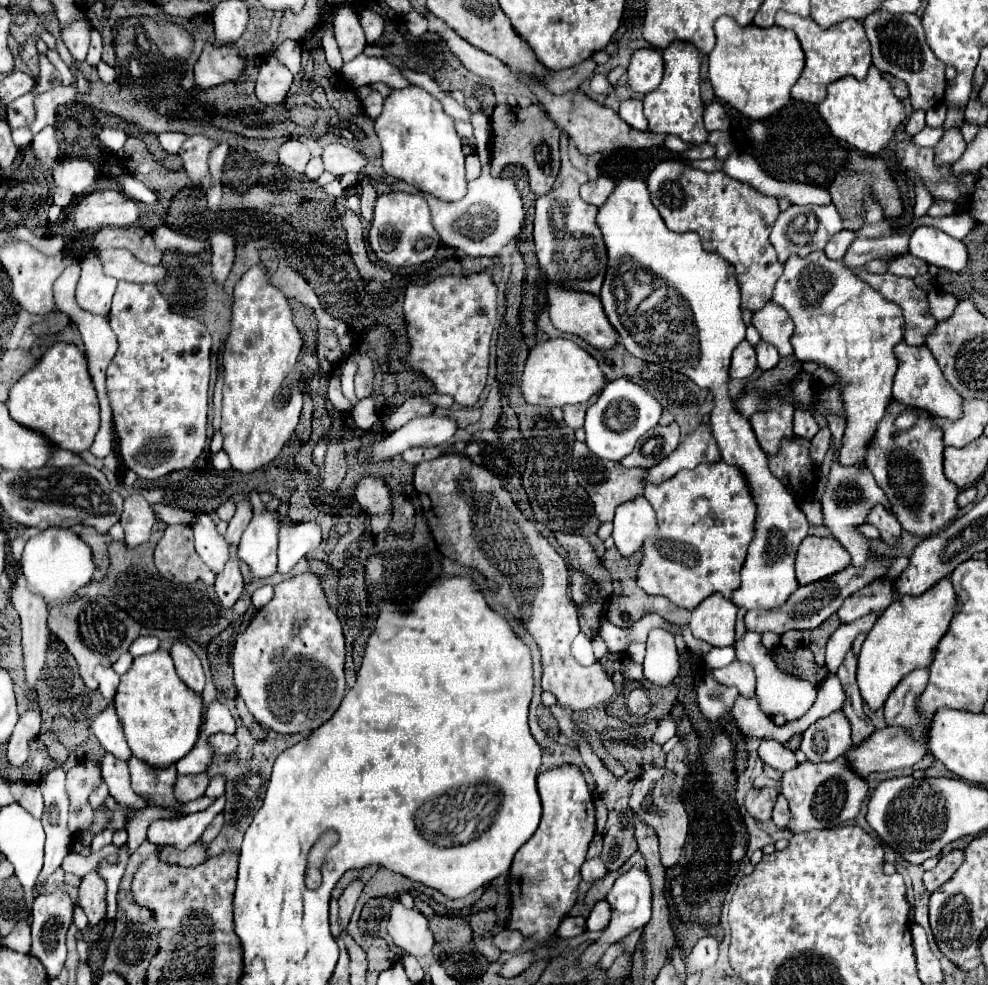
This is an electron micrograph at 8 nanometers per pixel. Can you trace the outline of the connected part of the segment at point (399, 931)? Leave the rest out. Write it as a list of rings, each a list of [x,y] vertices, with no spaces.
[[[398,898],[392,902],[388,934],[406,954],[426,956],[434,948],[434,936],[428,928],[426,916],[422,916],[416,908],[406,908]]]

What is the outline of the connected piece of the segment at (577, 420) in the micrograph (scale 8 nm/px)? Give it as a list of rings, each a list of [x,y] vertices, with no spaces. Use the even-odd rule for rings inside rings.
[[[576,404],[576,406],[564,406],[564,422],[572,428],[578,430],[584,426],[584,414],[588,410],[588,404]]]

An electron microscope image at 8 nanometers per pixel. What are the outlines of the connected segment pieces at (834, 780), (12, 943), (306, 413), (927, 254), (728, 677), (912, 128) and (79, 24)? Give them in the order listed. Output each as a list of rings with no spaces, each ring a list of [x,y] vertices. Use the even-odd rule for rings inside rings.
[[[844,758],[834,762],[804,762],[798,768],[784,772],[782,778],[782,794],[790,804],[792,822],[788,822],[788,832],[806,832],[816,828],[838,828],[856,818],[860,812],[862,800],[868,794],[866,782],[854,774]]]
[[[18,920],[14,930],[4,938],[4,946],[18,952],[30,952],[30,924],[26,920]]]
[[[304,394],[304,410],[300,416],[300,424],[296,428],[296,434],[302,442],[308,442],[308,438],[310,438],[310,418],[312,418],[312,398],[308,394]]]
[[[920,226],[914,230],[910,236],[910,254],[950,272],[962,272],[968,264],[964,242],[930,226]]]
[[[738,660],[718,670],[706,670],[706,674],[716,678],[720,684],[736,686],[744,696],[750,696],[756,686],[756,674],[752,674],[752,668],[748,668],[748,664],[740,664]]]
[[[916,110],[916,112],[910,116],[910,120],[906,122],[906,132],[908,132],[910,136],[914,136],[914,134],[918,134],[924,126],[926,126],[926,124],[924,124],[924,112],[922,112],[922,110]]]
[[[86,18],[76,20],[68,28],[62,28],[62,36],[64,36],[64,42],[66,42],[70,54],[78,62],[84,62],[86,54],[88,54],[88,46],[90,46],[90,22]]]

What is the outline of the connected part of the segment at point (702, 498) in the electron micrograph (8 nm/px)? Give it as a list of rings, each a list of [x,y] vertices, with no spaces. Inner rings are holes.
[[[724,462],[700,464],[694,470],[680,470],[674,478],[660,486],[646,486],[644,496],[656,512],[658,534],[656,540],[644,544],[642,548],[642,560],[636,570],[636,582],[640,588],[644,588],[648,594],[666,596],[672,604],[686,610],[694,610],[714,592],[730,598],[740,586],[740,568],[744,564],[756,522],[756,504],[742,472],[736,466],[728,466]]]

